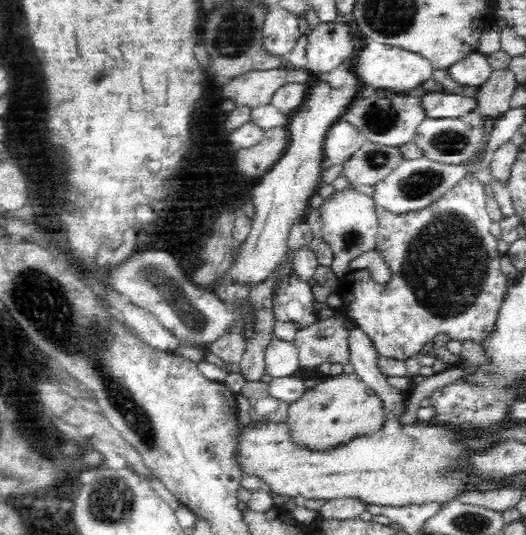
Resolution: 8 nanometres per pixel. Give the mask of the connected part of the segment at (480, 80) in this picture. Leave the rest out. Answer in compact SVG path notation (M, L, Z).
M476 51L454 63L448 70L460 84L466 87L480 87L488 81L493 69L487 56Z

